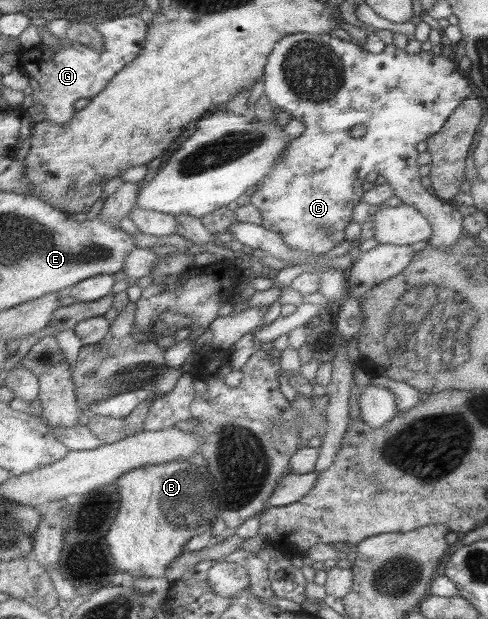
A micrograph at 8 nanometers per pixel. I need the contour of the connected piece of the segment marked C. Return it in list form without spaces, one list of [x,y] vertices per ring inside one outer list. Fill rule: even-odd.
[[[297,32],[291,35],[283,36],[278,42],[273,46],[272,52],[268,57],[268,61],[264,70],[264,86],[265,86],[265,96],[268,98],[270,104],[274,107],[279,107],[283,112],[286,112],[292,116],[292,119],[302,122],[304,125],[304,132],[298,136],[298,139],[290,139],[290,145],[286,147],[283,156],[279,158],[276,166],[267,174],[261,182],[257,184],[257,191],[254,195],[250,196],[251,204],[254,204],[258,211],[262,214],[262,226],[266,230],[278,233],[283,242],[287,244],[292,250],[301,250],[302,252],[310,252],[311,254],[323,254],[326,255],[335,246],[339,246],[346,240],[345,230],[348,223],[352,222],[353,209],[356,204],[361,202],[361,197],[364,195],[362,190],[362,183],[366,176],[370,172],[378,172],[380,175],[386,178],[387,182],[393,186],[395,190],[395,195],[402,200],[407,206],[413,207],[418,210],[430,226],[432,227],[433,233],[429,238],[428,242],[432,246],[437,247],[453,247],[453,244],[464,235],[464,216],[460,214],[460,210],[456,209],[456,205],[450,201],[444,201],[437,198],[437,195],[428,188],[422,185],[420,181],[421,175],[418,173],[420,164],[418,163],[418,150],[416,146],[422,141],[427,141],[430,136],[437,134],[446,124],[448,118],[454,110],[466,100],[472,96],[472,86],[468,78],[467,73],[462,72],[459,66],[456,66],[449,57],[444,57],[442,55],[436,56],[432,51],[421,51],[415,54],[408,53],[404,49],[400,49],[393,44],[388,44],[381,53],[371,53],[364,49],[359,44],[354,44],[354,42],[348,40],[342,40],[330,33],[318,34],[318,33],[307,33],[307,32]],[[358,124],[364,125],[366,133],[360,138],[352,138],[350,132],[352,128]]]

